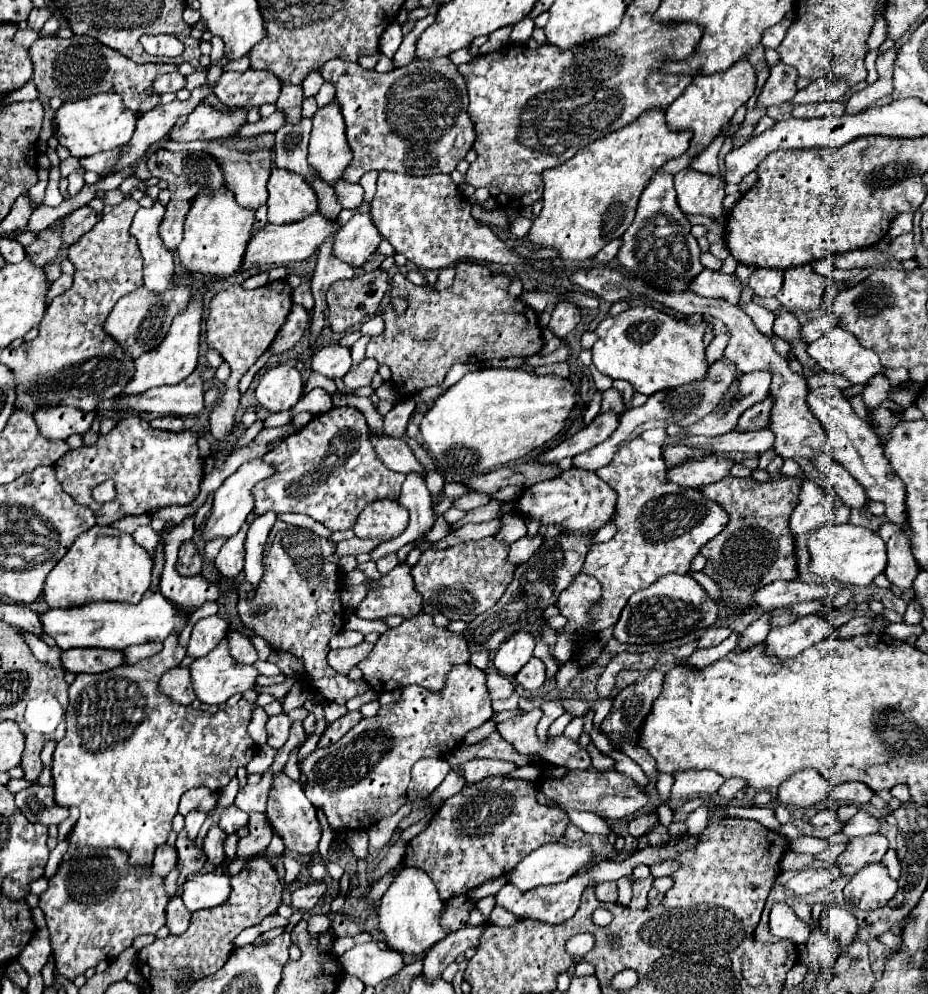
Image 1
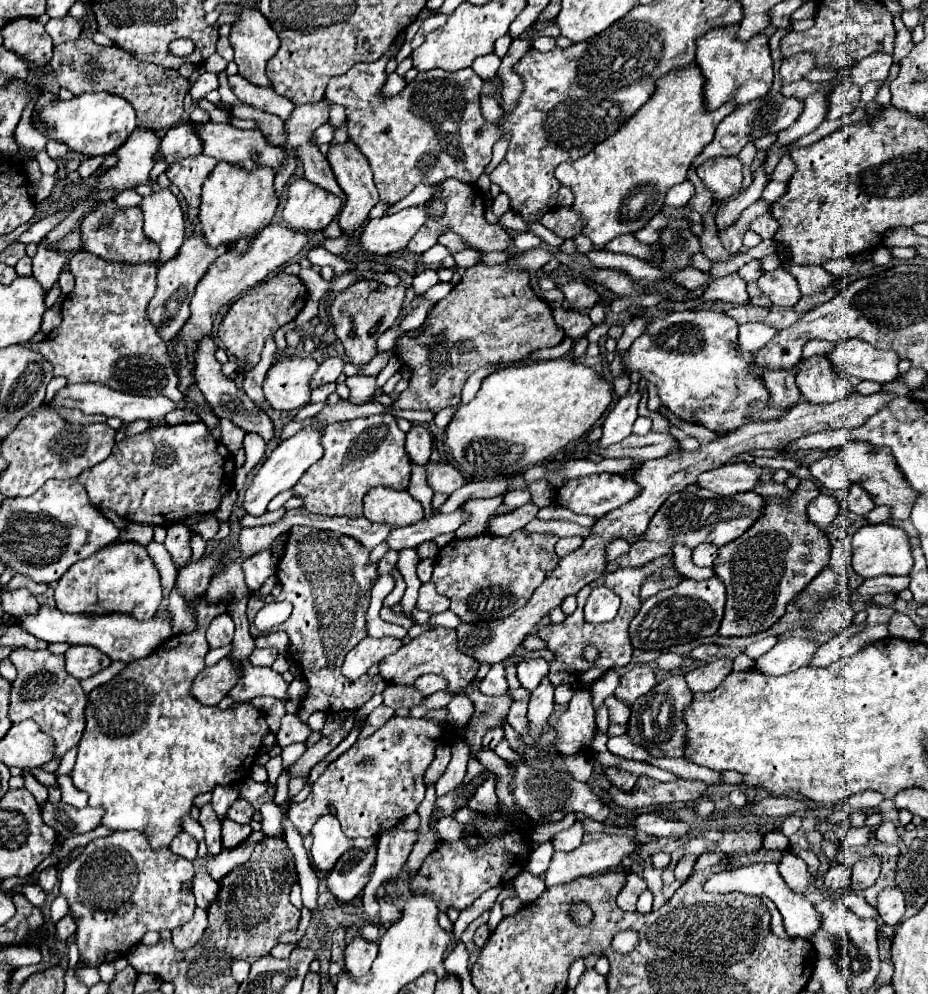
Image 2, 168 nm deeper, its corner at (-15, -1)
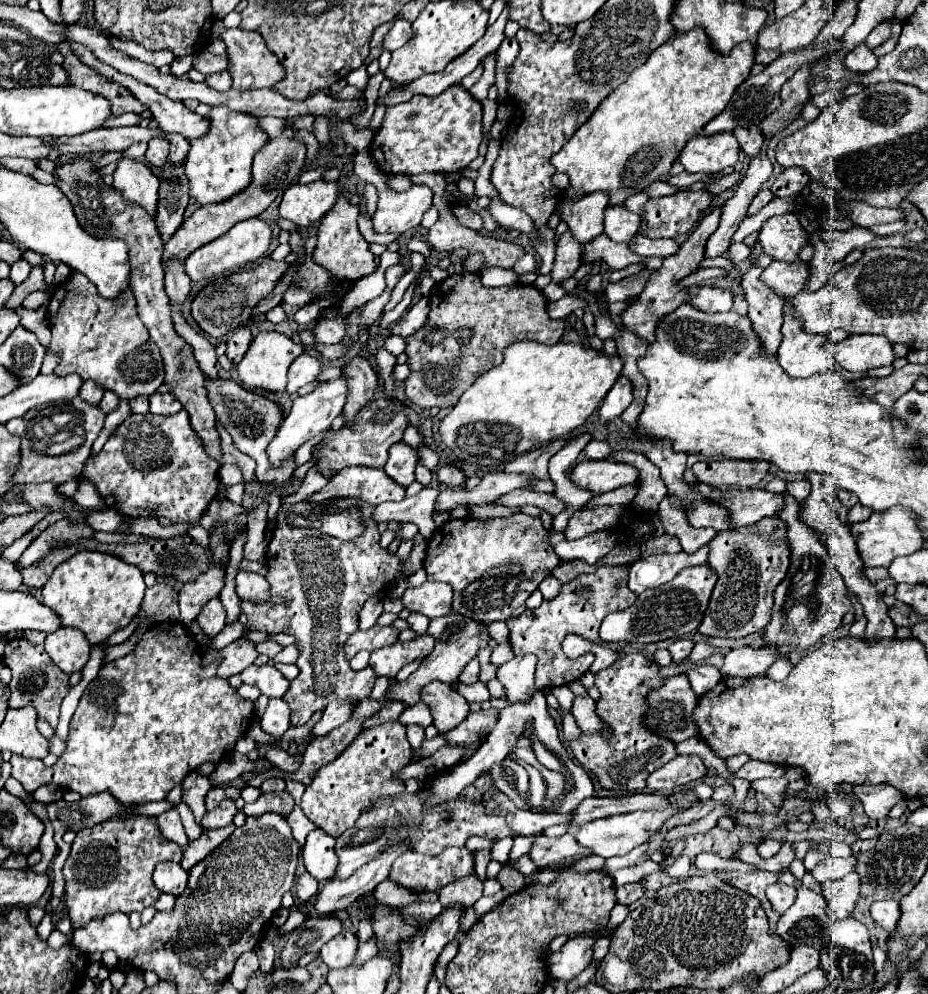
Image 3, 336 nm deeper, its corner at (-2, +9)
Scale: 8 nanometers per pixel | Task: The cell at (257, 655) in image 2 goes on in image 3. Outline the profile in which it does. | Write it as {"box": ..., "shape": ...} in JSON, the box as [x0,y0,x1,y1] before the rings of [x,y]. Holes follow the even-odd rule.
{"box":[255,640,283,658],"shape":[[[265,640],[265,642],[255,644],[255,650],[257,650],[259,654],[267,654],[269,658],[273,658],[277,652],[281,652],[281,648],[283,648],[283,646],[279,646],[279,644],[271,642],[271,640]]]}

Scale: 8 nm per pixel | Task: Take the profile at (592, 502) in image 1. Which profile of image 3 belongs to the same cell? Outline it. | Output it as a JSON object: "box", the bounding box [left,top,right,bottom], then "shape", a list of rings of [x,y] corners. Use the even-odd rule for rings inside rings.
{"box":[571,460,639,494],"shape":[[[601,460],[601,462],[579,462],[571,474],[571,482],[579,488],[585,488],[595,494],[611,492],[621,486],[633,484],[639,478],[639,470],[629,464],[617,464],[613,460]]]}

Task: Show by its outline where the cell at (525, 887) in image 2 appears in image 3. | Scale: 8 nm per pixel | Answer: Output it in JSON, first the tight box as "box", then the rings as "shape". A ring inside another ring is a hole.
{"box":[507,838,531,868],"shape":[[[515,838],[515,844],[513,844],[513,848],[511,848],[507,866],[509,866],[509,868],[515,868],[515,862],[517,862],[525,852],[529,852],[529,848],[531,848],[531,838]]]}

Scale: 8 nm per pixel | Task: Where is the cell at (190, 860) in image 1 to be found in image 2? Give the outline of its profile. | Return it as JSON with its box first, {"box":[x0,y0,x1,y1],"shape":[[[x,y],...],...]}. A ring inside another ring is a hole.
{"box":[198,804,222,856],"shape":[[[204,804],[200,808],[200,816],[198,816],[198,822],[202,824],[206,836],[206,844],[208,844],[208,854],[210,856],[216,856],[222,852],[222,842],[220,842],[220,830],[222,830],[222,820],[216,816],[216,812],[212,812],[212,806],[210,804]]]}

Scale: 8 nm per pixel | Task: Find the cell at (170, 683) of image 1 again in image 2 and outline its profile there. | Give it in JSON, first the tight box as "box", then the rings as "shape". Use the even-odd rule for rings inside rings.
{"box":[192,658,240,706],"shape":[[[224,658],[216,666],[204,668],[204,672],[198,674],[192,686],[192,694],[198,702],[206,706],[216,706],[238,678],[240,672],[236,672],[236,664],[228,664],[228,658]]]}

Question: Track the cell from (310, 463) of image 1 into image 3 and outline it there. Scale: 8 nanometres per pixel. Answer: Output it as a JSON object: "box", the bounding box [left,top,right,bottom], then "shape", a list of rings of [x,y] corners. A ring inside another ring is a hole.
{"box":[313,398,407,480],"shape":[[[375,398],[359,410],[359,416],[355,416],[355,426],[343,426],[341,430],[327,430],[327,436],[313,448],[315,468],[327,480],[331,480],[337,472],[349,466],[383,468],[387,462],[389,448],[403,438],[405,428],[407,418],[403,414],[401,404],[397,404],[395,400]]]}

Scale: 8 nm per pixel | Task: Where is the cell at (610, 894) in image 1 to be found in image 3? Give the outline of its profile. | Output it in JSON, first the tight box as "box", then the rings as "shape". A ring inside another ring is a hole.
{"box":[615,882,643,904],"shape":[[[637,882],[615,888],[616,900],[619,904],[633,904],[635,900],[641,898],[641,894],[643,894],[643,890],[641,890],[641,886]]]}

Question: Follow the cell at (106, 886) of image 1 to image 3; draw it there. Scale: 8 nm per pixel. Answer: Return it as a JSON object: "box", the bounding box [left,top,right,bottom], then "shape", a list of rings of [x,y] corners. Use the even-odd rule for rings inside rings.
{"box":[63,816,181,930],"shape":[[[151,816],[105,820],[91,828],[79,830],[75,842],[71,844],[71,854],[63,866],[63,876],[67,882],[65,904],[73,930],[79,930],[81,926],[101,920],[113,912],[131,916],[135,910],[143,912],[153,906],[163,894],[151,880],[155,866],[159,862],[181,860],[181,856],[181,848],[159,834],[157,822]]]}

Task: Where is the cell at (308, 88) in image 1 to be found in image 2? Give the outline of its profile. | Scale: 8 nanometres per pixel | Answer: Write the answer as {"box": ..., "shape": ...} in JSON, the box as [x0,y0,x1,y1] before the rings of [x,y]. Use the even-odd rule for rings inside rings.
{"box":[328,106,346,130],"shape":[[[332,106],[332,110],[330,110],[330,122],[328,124],[332,124],[334,126],[334,130],[338,130],[342,124],[346,122],[346,114],[344,114],[344,108],[342,106]]]}

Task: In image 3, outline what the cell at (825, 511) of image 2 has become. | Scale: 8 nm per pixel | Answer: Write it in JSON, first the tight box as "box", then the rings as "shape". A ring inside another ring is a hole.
{"box":[787,480,811,504],"shape":[[[799,480],[799,482],[789,482],[787,484],[787,492],[799,502],[803,504],[803,500],[807,498],[807,494],[811,492],[811,484],[807,480]]]}

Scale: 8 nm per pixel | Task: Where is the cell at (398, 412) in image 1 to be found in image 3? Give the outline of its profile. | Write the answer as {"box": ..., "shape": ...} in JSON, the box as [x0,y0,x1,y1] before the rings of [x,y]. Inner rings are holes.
{"box":[385,442,417,486],"shape":[[[397,442],[389,450],[389,460],[385,464],[387,476],[391,476],[397,484],[409,486],[415,480],[415,466],[417,466],[417,452],[407,442]]]}

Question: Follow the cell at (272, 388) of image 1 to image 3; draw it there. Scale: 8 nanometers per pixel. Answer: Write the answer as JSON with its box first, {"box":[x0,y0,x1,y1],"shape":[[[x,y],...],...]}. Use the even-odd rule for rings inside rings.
{"box":[237,332,303,392],"shape":[[[259,332],[253,338],[243,360],[237,364],[237,372],[239,372],[241,382],[247,388],[263,388],[263,390],[269,390],[269,392],[285,392],[289,366],[301,354],[303,354],[303,346],[295,344],[291,338],[287,338],[279,332]]]}

